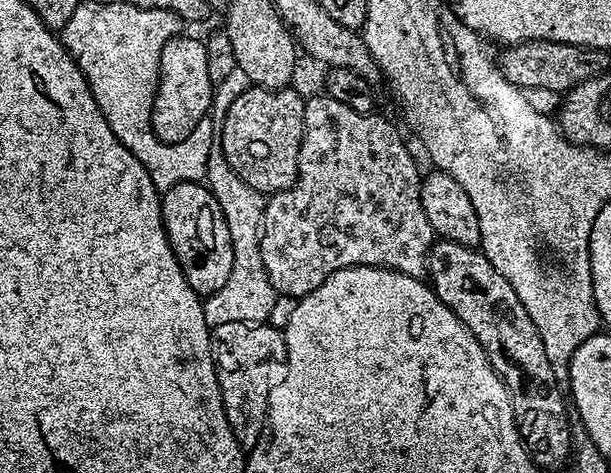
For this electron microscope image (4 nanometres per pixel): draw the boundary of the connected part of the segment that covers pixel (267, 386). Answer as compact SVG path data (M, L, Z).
M221 323L211 331L211 355L215 359L215 374L229 427L243 450L250 451L267 428L267 404L273 384L271 360L287 356L284 330L274 329L266 323Z

